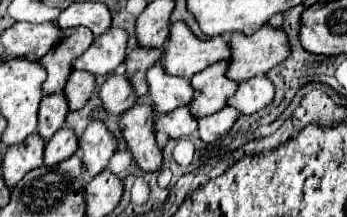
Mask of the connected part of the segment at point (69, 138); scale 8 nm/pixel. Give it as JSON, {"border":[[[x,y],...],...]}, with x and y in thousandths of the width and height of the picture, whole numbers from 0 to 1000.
{"border":[[[179,585],[173,604],[161,604],[161,622],[138,650],[133,668],[133,705],[127,705],[127,751],[150,760],[150,751],[173,751],[184,733],[196,733],[202,714],[213,714],[225,696],[225,622],[213,613],[213,594],[202,585]]]}

